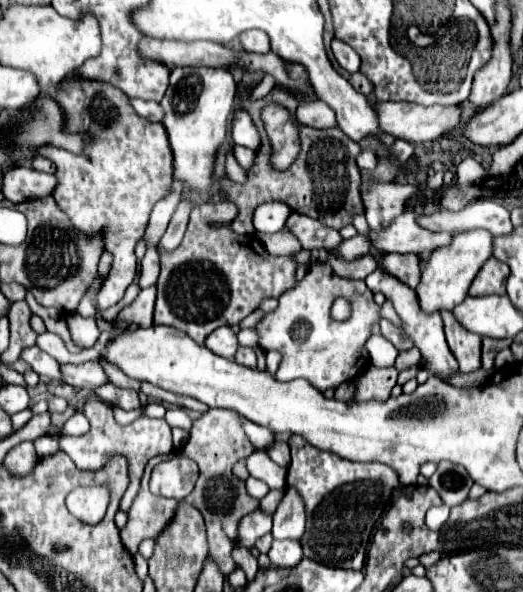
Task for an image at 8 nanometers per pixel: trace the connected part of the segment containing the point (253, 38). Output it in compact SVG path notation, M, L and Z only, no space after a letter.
M250 30L250 32L242 32L238 36L240 46L246 52L258 52L258 54L266 54L270 52L270 40L262 30Z

